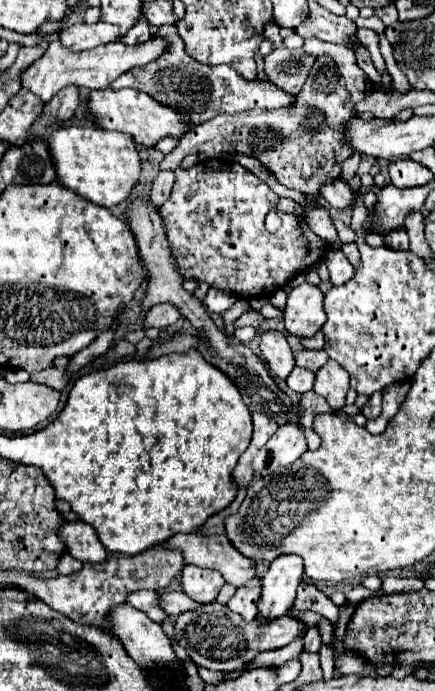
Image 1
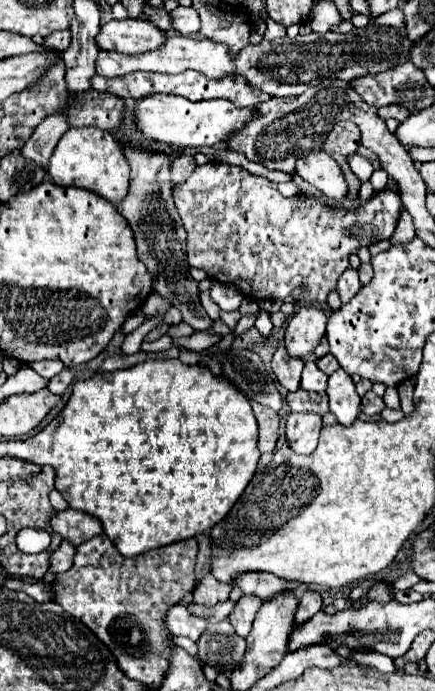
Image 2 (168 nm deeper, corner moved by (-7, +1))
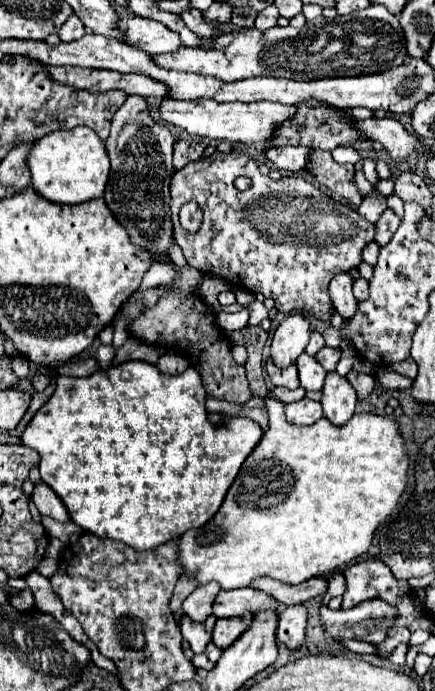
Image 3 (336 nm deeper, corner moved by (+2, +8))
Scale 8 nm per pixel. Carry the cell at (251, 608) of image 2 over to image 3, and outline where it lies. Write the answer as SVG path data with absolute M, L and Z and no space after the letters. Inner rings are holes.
M253 614L217 620L215 630L213 630L213 642L215 642L219 648L231 646L231 644L251 626L251 620L253 620Z

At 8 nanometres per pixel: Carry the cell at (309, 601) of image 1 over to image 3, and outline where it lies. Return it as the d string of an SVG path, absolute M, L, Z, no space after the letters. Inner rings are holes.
M303 604L287 606L279 614L277 640L287 644L289 648L299 648L303 644L303 634L307 626L307 610Z

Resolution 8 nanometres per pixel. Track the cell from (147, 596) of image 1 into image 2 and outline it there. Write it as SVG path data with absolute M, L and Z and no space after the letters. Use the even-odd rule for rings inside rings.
M172 605L170 613L166 617L166 623L170 625L170 631L176 637L188 637L192 641L198 641L200 635L208 629L208 621L202 617L192 615L184 605Z

